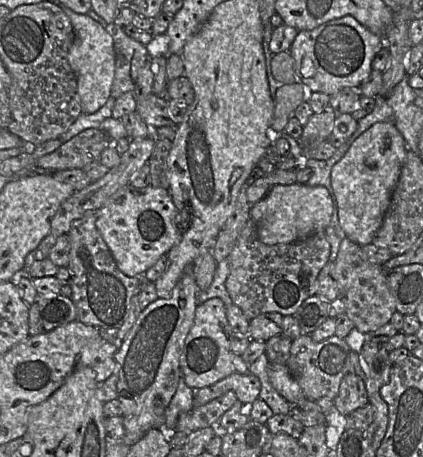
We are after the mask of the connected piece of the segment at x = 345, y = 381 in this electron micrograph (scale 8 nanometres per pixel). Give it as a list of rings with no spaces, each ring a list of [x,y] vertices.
[[[347,373],[341,381],[339,393],[334,399],[336,409],[344,416],[369,403],[365,381]]]

